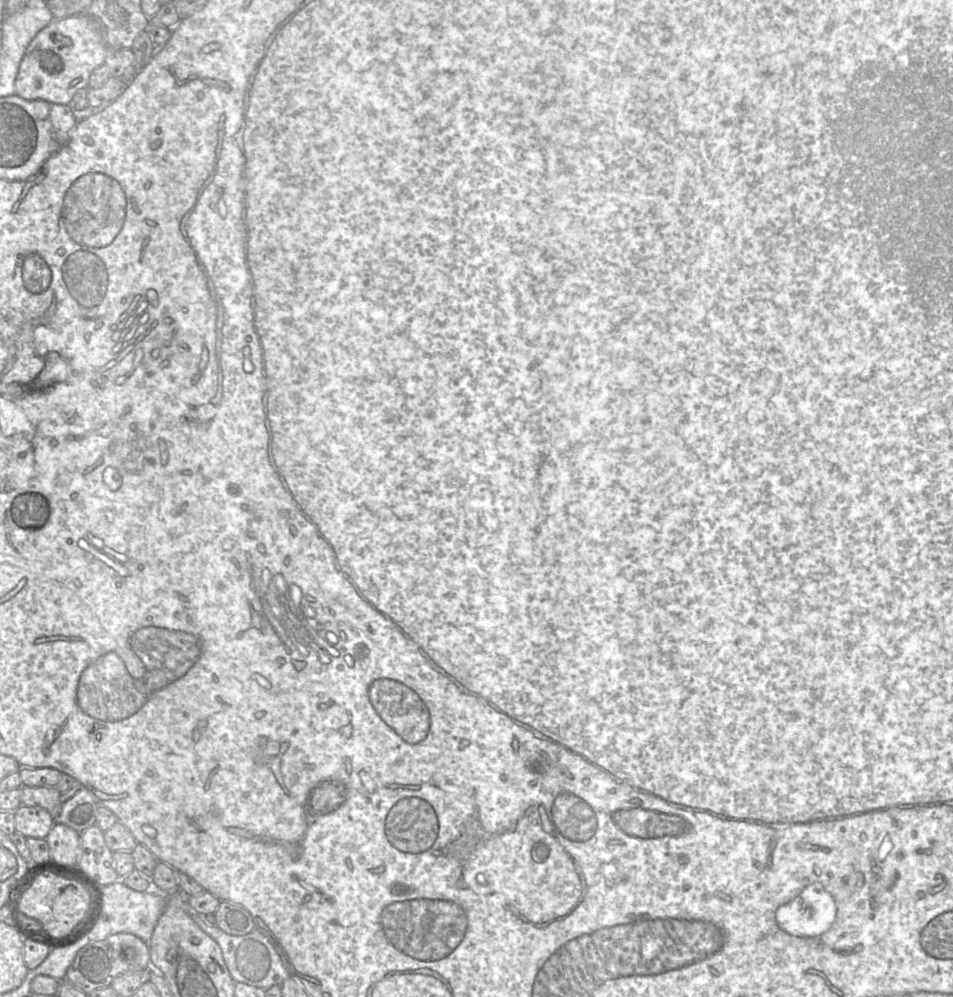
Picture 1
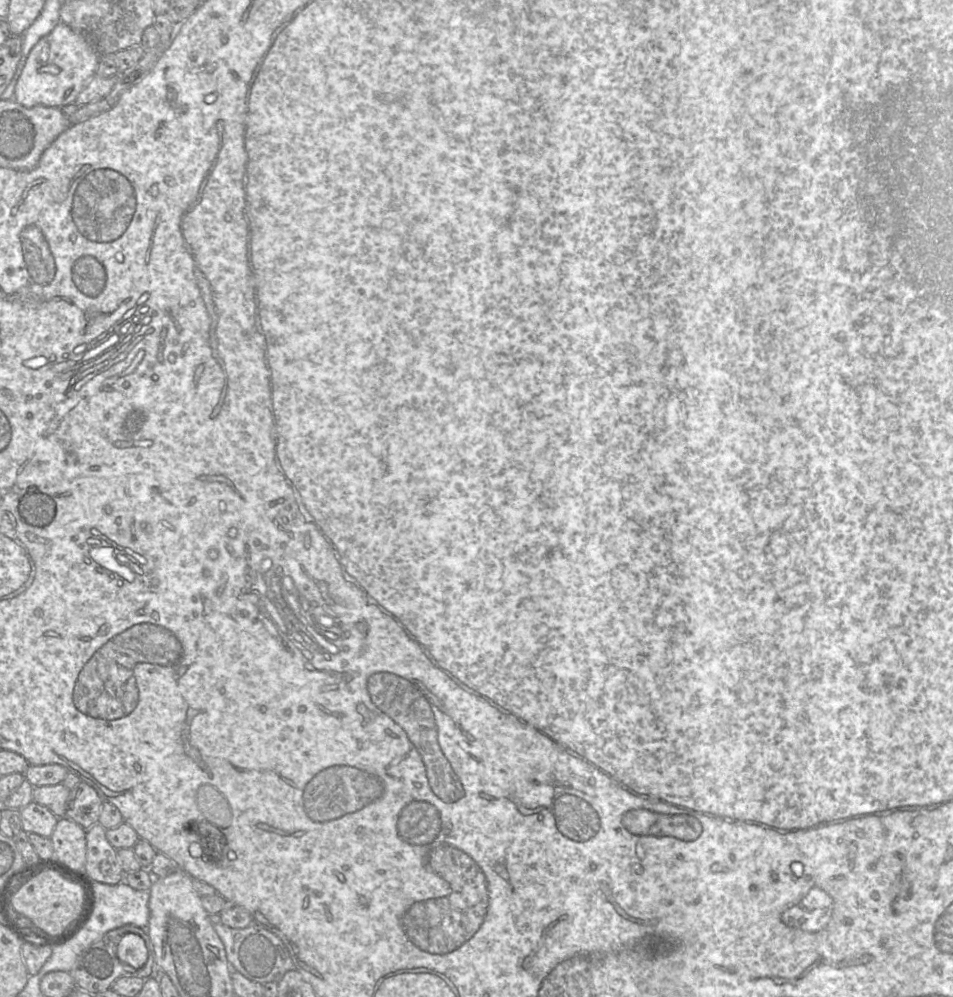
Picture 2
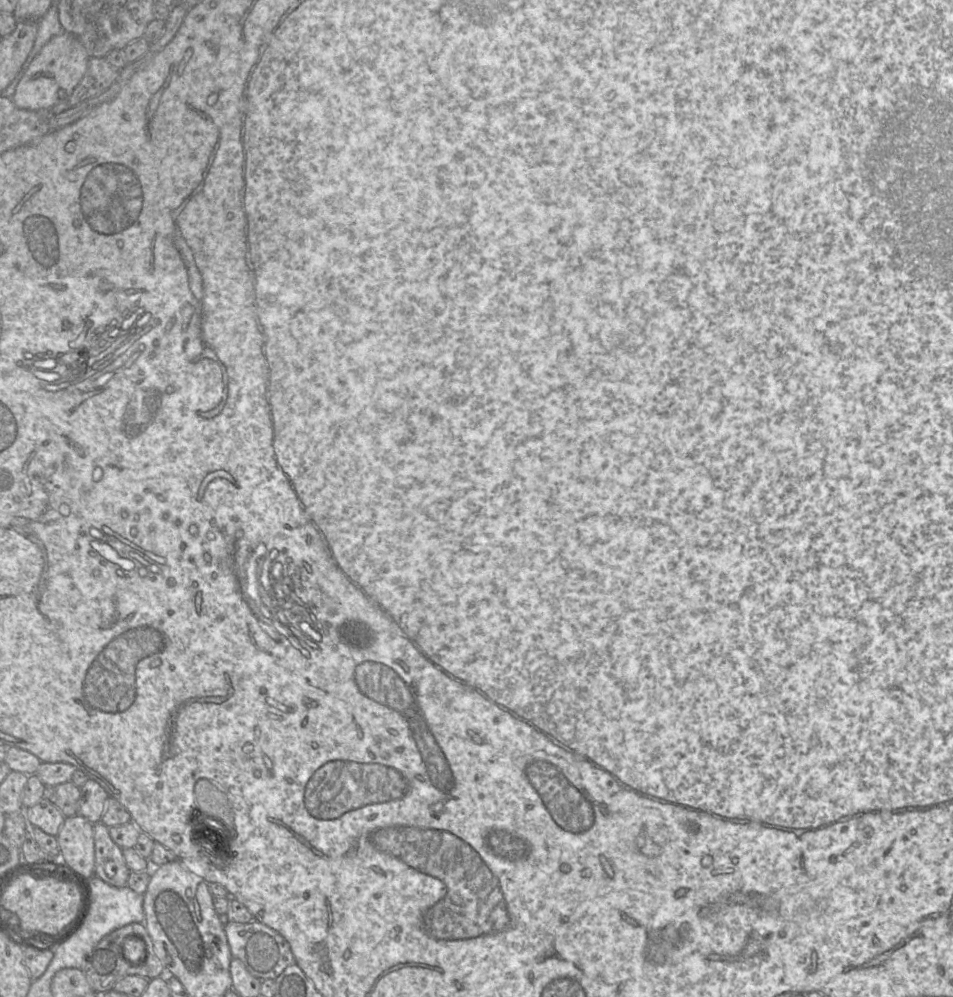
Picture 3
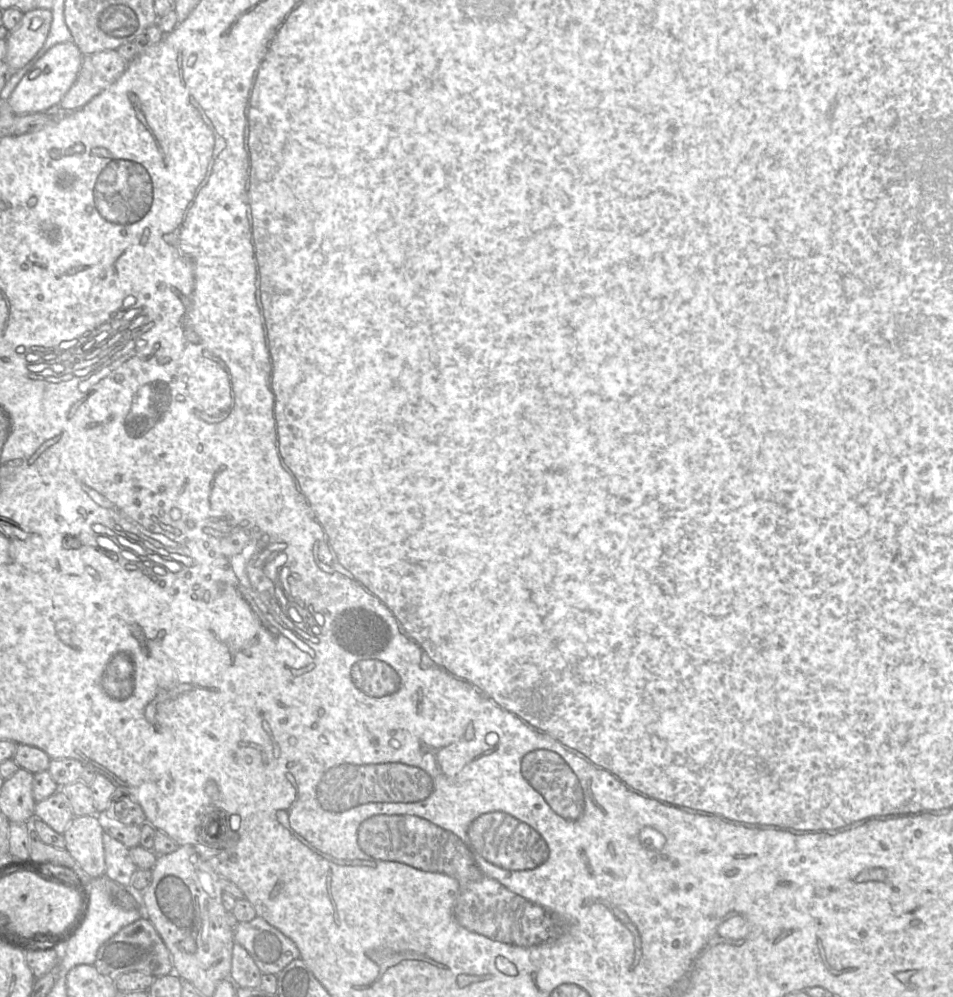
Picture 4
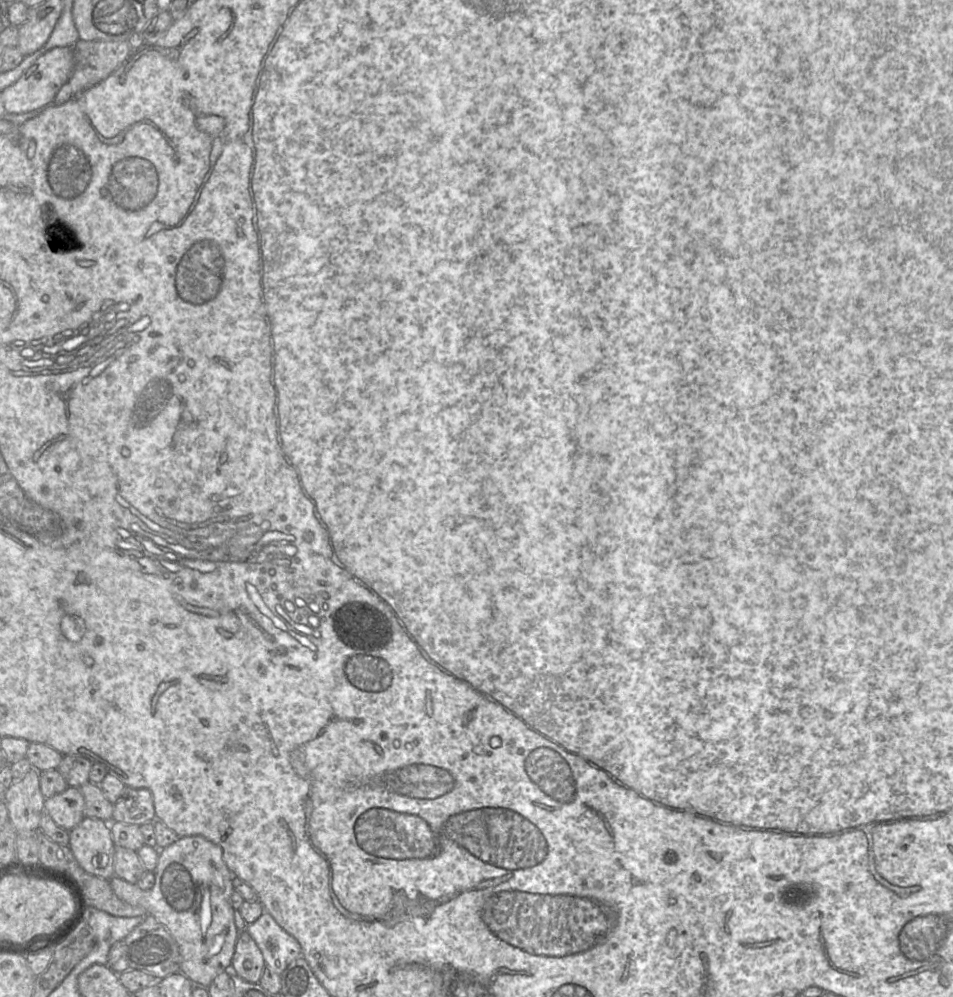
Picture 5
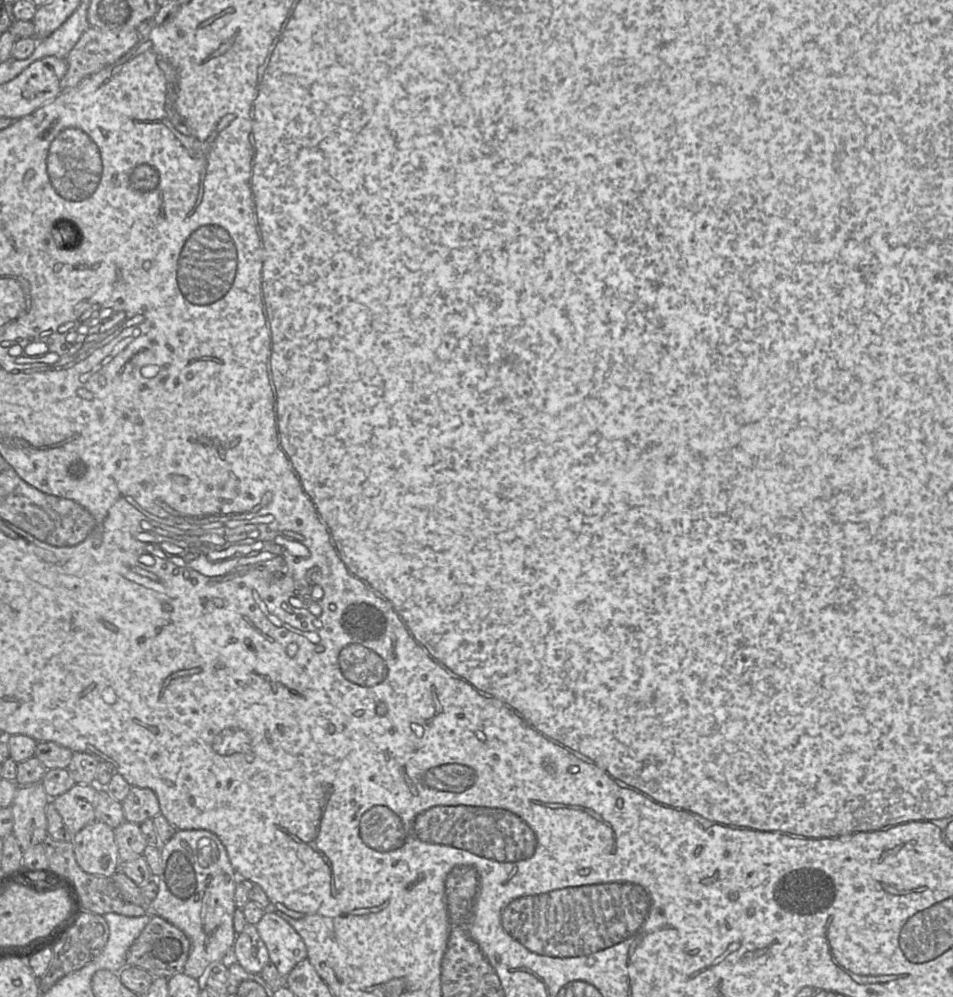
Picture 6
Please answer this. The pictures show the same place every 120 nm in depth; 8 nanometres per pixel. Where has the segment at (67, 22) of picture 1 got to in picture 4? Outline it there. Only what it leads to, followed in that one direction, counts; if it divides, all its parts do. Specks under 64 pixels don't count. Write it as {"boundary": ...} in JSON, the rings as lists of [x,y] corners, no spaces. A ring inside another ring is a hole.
{"boundary":[[[72,40],[51,47],[22,77],[7,99],[13,114],[42,113],[54,105],[59,105],[78,77],[83,56]]]}

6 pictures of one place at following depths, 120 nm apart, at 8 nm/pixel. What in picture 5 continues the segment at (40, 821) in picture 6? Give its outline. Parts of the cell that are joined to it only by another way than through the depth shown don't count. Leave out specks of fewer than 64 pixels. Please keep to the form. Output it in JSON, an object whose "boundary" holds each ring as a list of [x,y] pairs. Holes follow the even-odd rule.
{"boundary":[[[35,769],[29,771],[24,777],[15,780],[5,793],[4,802],[8,809],[8,820],[12,823],[18,834],[35,834],[44,813],[45,797],[40,790],[39,772]]]}

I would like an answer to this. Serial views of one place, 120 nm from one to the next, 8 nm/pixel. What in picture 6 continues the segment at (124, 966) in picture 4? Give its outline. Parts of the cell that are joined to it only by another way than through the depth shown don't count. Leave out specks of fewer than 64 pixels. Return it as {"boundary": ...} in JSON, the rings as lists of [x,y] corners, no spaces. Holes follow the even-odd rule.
{"boundary":[[[153,915],[127,952],[127,966],[148,971],[152,976],[170,978],[183,972],[191,943],[186,934],[158,915]]]}

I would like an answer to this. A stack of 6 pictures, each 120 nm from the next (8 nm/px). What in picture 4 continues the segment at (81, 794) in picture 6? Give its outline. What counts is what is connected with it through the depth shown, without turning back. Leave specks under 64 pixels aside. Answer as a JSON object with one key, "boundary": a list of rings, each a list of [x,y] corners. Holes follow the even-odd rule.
{"boundary":[[[58,790],[48,798],[36,802],[34,817],[41,819],[59,834],[63,834],[74,814],[69,800]]]}

